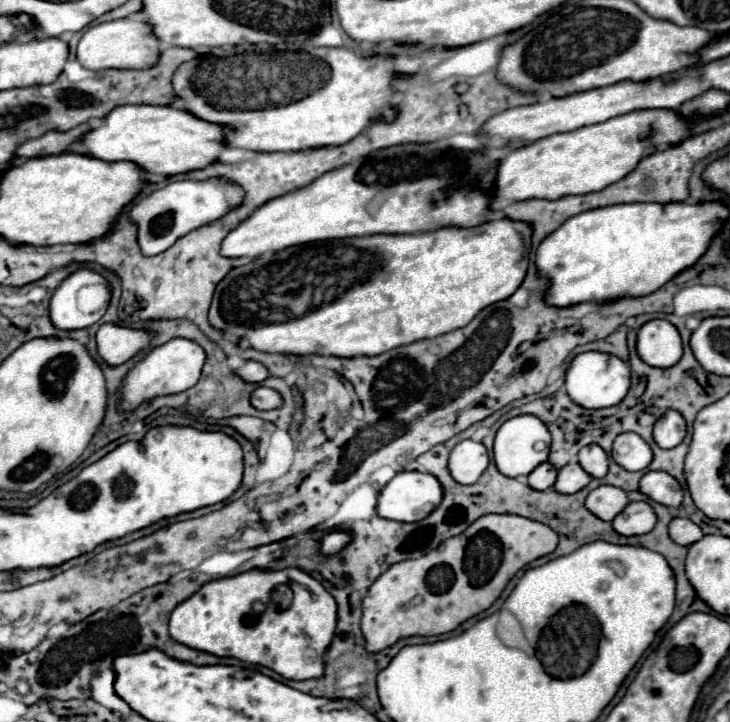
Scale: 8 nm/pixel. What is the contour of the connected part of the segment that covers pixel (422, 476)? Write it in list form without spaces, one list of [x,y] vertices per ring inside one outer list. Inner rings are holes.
[[[399,472],[379,494],[377,514],[397,522],[419,522],[441,502],[443,490],[435,476],[425,472]]]

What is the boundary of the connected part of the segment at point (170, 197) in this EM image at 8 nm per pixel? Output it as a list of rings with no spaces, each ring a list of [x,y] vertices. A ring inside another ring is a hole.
[[[215,178],[205,180],[205,182],[183,180],[183,182],[165,186],[139,202],[133,202],[129,214],[139,226],[139,246],[143,250],[143,254],[153,256],[153,254],[167,250],[167,246],[171,246],[183,234],[187,234],[203,224],[215,222],[227,210],[239,206],[241,202],[243,202],[243,190],[239,190],[239,186],[235,186],[231,182],[221,182]]]

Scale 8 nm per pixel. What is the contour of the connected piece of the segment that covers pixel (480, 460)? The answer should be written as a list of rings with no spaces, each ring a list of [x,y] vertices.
[[[475,440],[459,442],[449,456],[449,472],[459,484],[475,484],[489,464],[487,448]]]

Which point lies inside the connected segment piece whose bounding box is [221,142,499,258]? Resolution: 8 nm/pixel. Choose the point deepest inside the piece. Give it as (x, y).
(409, 188)

